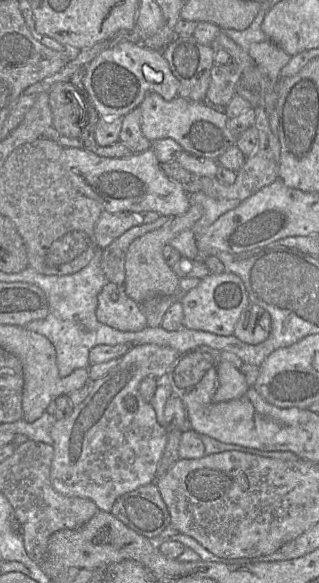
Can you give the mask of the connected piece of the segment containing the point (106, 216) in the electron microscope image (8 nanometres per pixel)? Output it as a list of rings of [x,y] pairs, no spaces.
[[[103,210],[94,229],[97,246],[104,249],[132,227],[152,223],[159,217],[155,211],[110,213]]]

